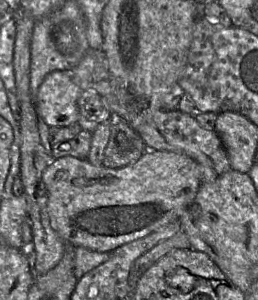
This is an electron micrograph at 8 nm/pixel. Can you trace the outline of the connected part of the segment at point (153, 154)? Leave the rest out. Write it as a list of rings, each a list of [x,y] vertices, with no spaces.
[[[146,150],[139,160],[120,168],[95,166],[87,159],[73,156],[55,158],[45,168],[42,179],[53,229],[67,245],[97,252],[114,251],[180,219],[202,184],[195,160],[184,154],[157,150]]]

